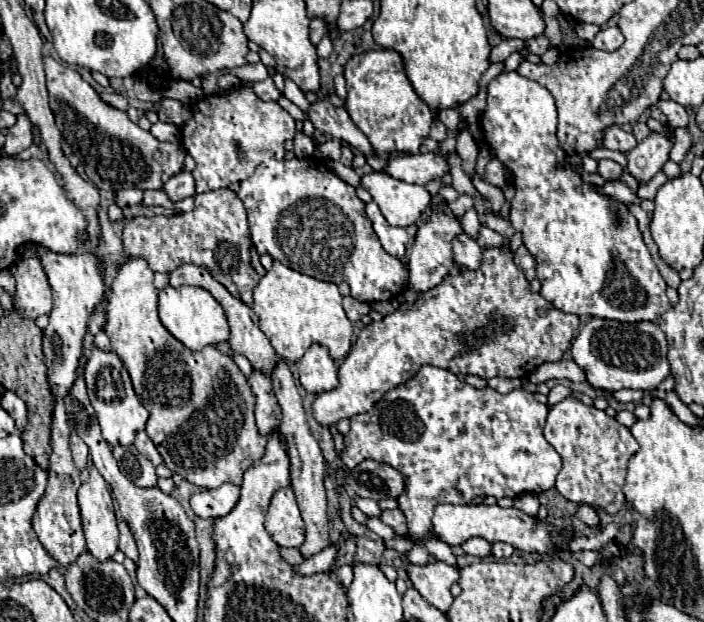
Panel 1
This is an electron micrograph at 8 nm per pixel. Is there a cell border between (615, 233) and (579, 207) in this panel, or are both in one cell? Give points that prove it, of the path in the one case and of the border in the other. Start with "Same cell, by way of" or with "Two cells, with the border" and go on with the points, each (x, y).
Same cell, by way of (596, 220)

